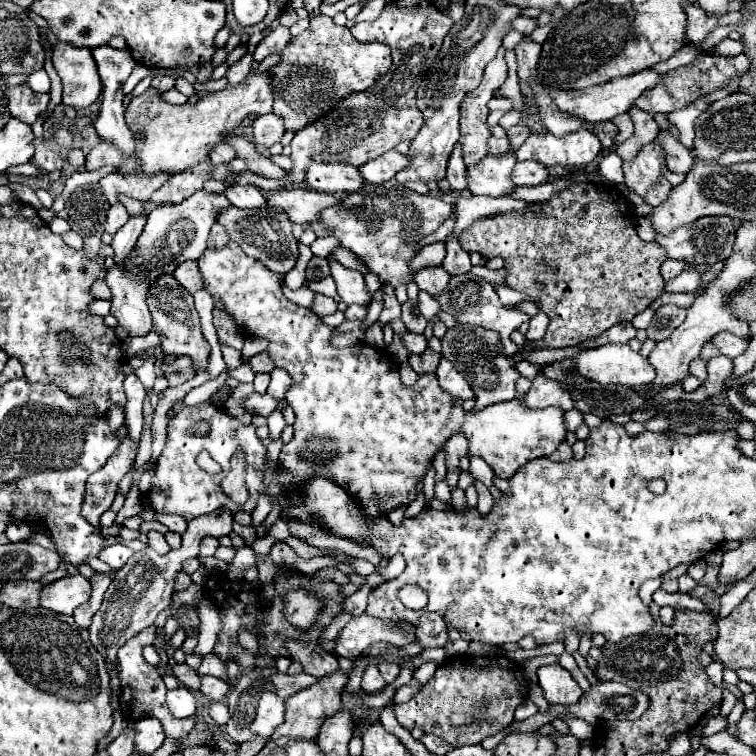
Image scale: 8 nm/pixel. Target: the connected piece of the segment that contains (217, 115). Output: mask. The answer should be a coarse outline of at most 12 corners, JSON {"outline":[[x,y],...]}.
{"outline":[[274,74],[174,106],[148,88],[124,112],[136,156],[100,140],[86,170],[178,174],[250,114],[272,112]]}

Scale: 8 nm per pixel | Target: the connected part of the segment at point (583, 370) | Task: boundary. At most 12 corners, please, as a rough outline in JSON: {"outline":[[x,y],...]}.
{"outline":[[628,344],[576,356],[582,376],[604,386],[642,386],[656,378]]}

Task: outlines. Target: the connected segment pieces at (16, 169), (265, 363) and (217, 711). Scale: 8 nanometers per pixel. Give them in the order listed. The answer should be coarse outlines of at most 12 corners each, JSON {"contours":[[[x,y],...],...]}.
{"contours":[[[30,162],[10,167],[8,174],[41,178],[41,171]],[[266,352],[246,360],[254,374],[264,374],[274,368]],[[222,702],[210,706],[214,722],[224,726],[230,720],[228,708]]]}

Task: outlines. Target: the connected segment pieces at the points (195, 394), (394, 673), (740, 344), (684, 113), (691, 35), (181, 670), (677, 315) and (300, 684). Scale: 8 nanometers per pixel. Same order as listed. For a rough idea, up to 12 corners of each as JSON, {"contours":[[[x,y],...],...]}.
{"contours":[[[226,370],[218,378],[192,389],[185,406],[208,401],[227,380]],[[382,662],[378,666],[386,684],[398,678],[400,666]],[[720,332],[712,338],[714,346],[736,358],[746,350],[748,338]],[[710,94],[668,114],[678,128],[680,142],[692,148],[694,120],[712,104]],[[688,4],[688,42],[700,46],[716,28],[696,4]],[[176,664],[172,674],[190,690],[200,688],[200,674],[188,664]],[[674,304],[656,310],[648,338],[666,340],[686,318]],[[306,672],[286,676],[278,674],[276,692],[288,698],[318,682]]]}

